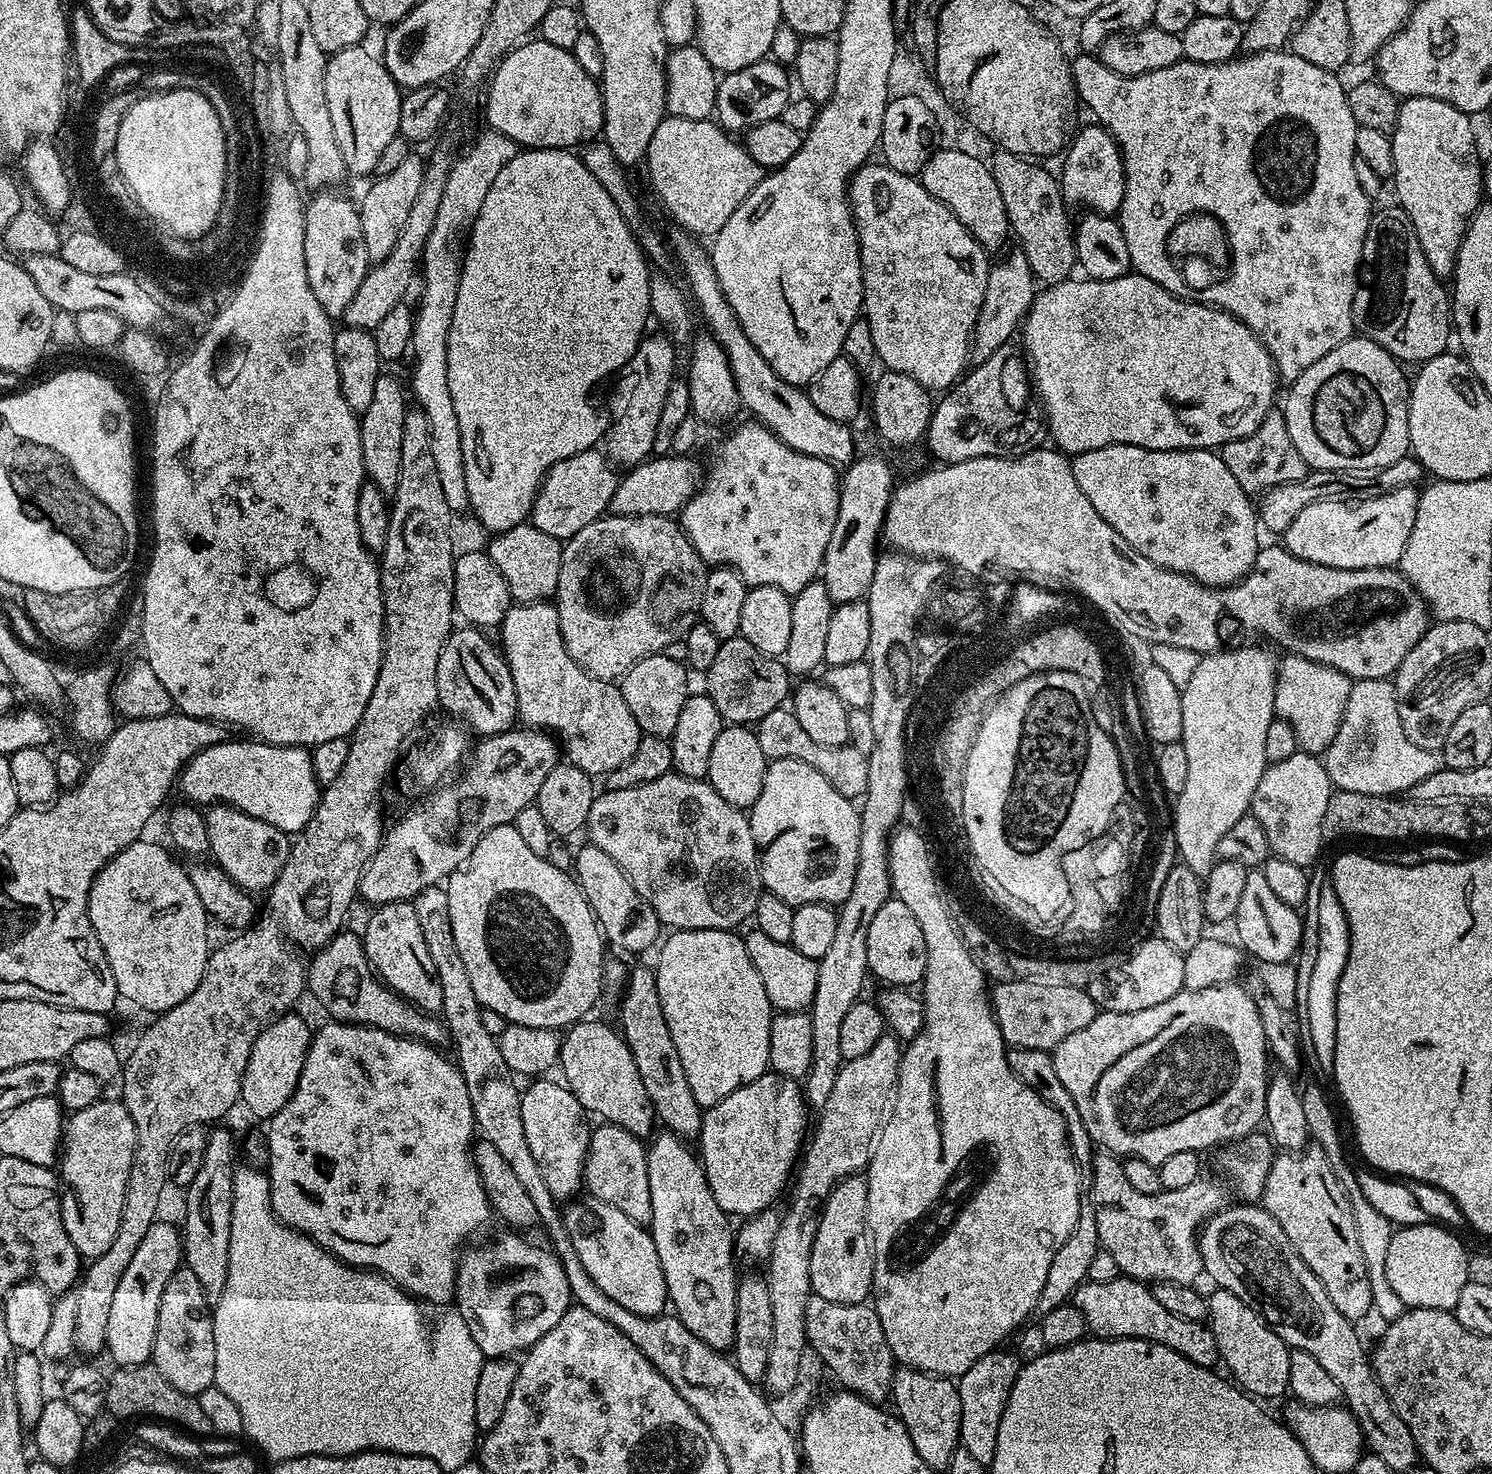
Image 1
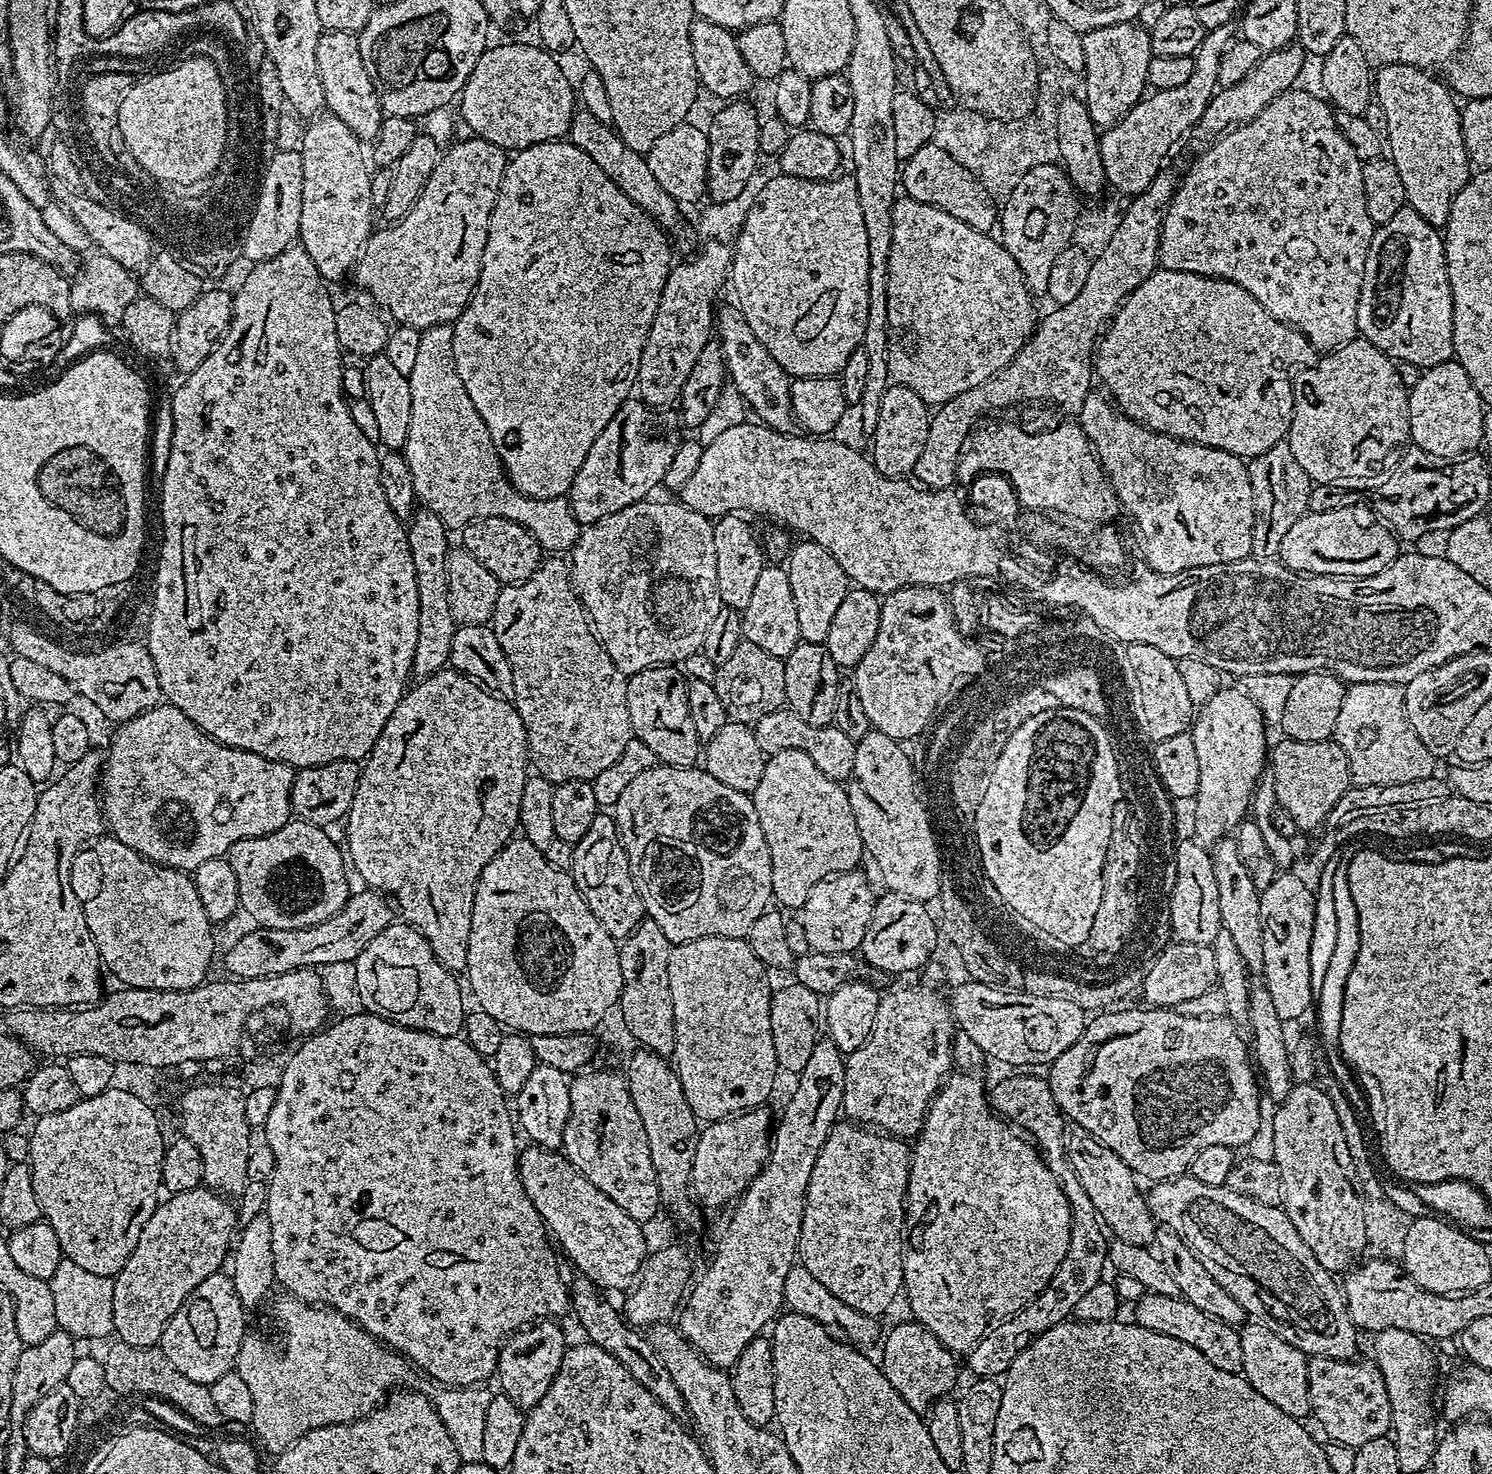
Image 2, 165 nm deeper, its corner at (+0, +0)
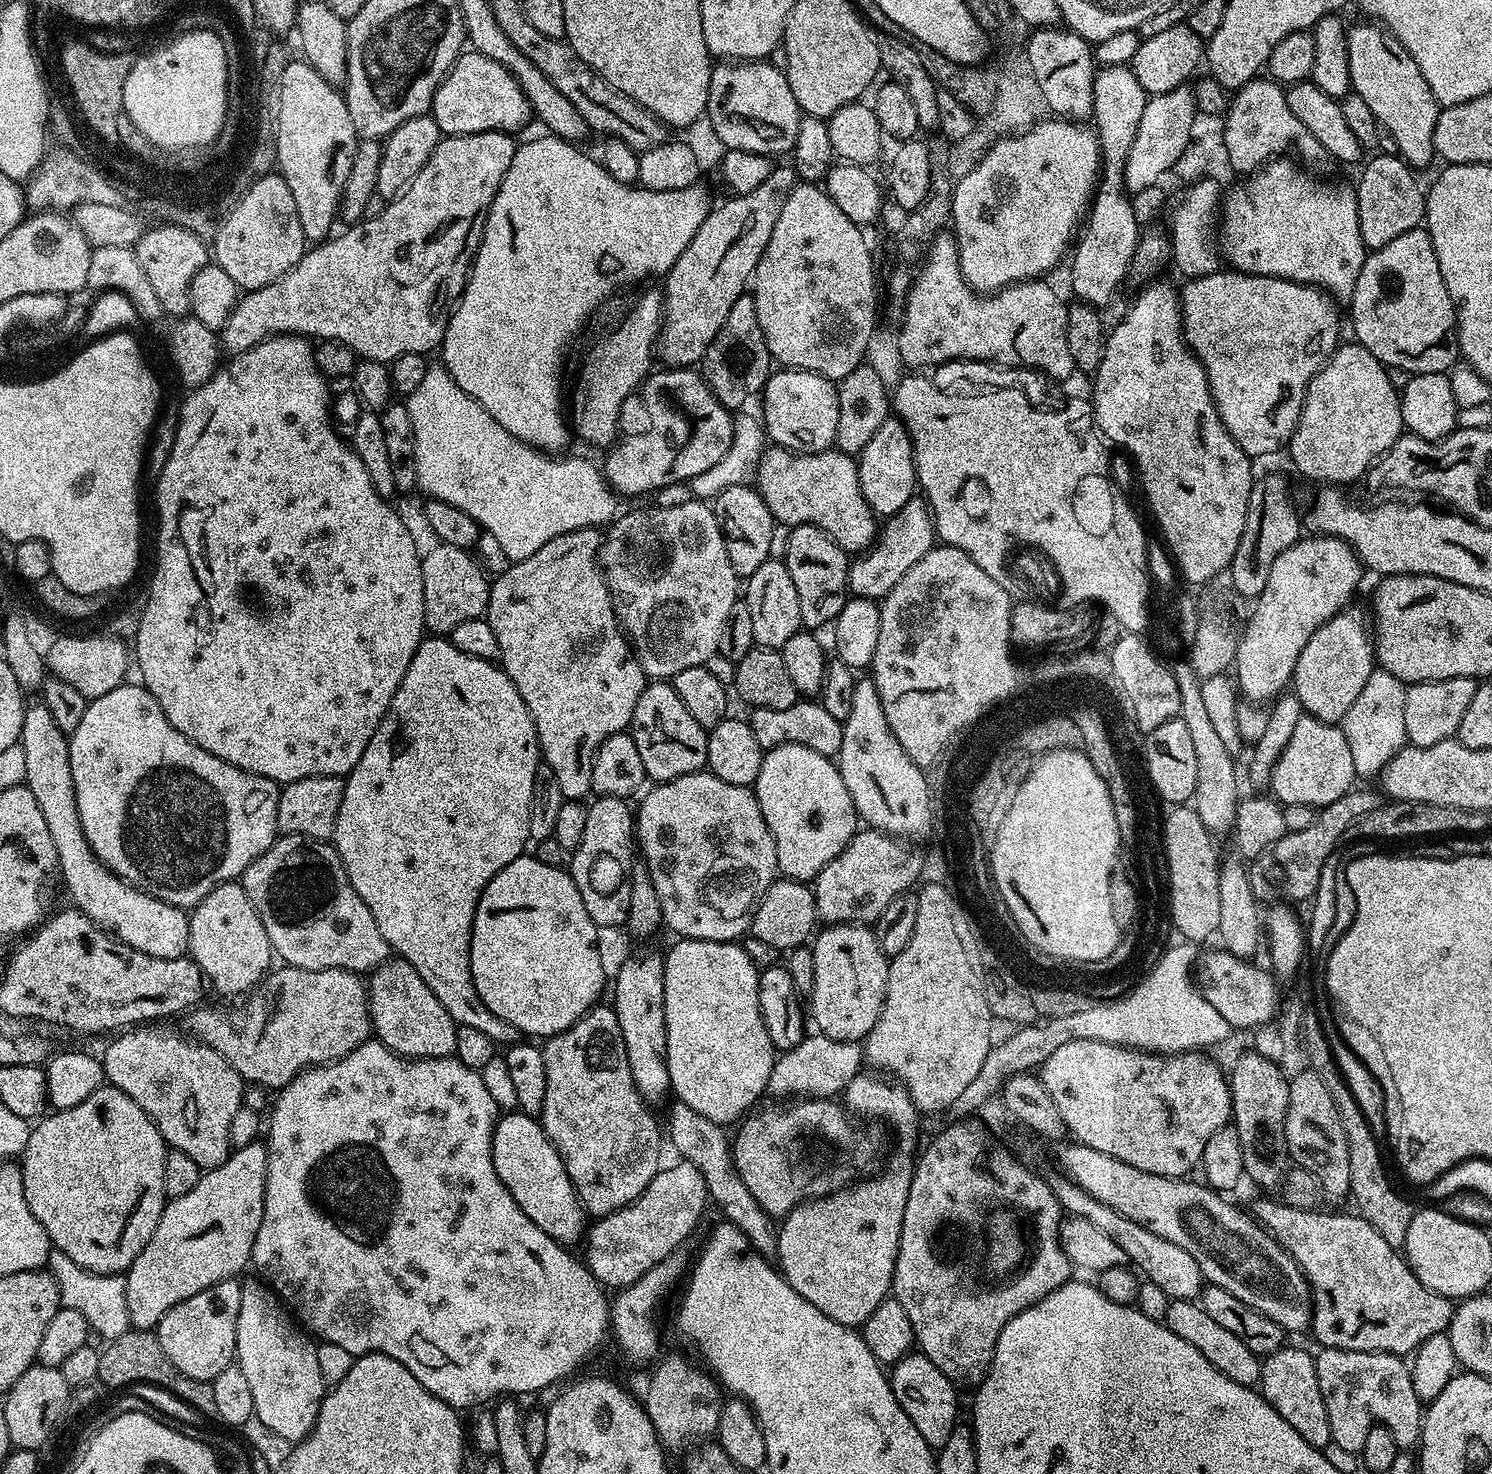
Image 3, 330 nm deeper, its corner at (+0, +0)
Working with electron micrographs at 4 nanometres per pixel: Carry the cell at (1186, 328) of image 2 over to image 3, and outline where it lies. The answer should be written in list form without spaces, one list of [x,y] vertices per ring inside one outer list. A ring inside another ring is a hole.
[[[1217,270],[1189,279],[1188,284],[1179,293],[1180,318],[1184,322],[1184,341],[1200,360],[1201,366],[1208,374],[1208,389],[1212,395],[1212,401],[1216,404],[1218,414],[1226,426],[1226,430],[1239,444],[1249,458],[1256,456],[1268,456],[1285,447],[1292,439],[1296,423],[1300,421],[1300,411],[1304,409],[1304,392],[1308,389],[1308,383],[1312,377],[1324,367],[1326,361],[1336,351],[1340,340],[1340,312],[1336,309],[1337,301],[1327,291],[1310,284],[1295,284],[1293,280],[1283,280],[1277,276],[1252,276],[1249,272],[1235,270]]]

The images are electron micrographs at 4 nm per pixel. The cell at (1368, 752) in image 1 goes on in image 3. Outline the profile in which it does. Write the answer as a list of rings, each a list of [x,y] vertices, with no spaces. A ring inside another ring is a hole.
[[[1374,670],[1367,679],[1366,686],[1353,706],[1344,716],[1340,727],[1346,734],[1350,746],[1351,758],[1357,777],[1379,775],[1387,764],[1403,748],[1408,739],[1404,721],[1404,703],[1406,702],[1406,685],[1394,674],[1383,670]]]

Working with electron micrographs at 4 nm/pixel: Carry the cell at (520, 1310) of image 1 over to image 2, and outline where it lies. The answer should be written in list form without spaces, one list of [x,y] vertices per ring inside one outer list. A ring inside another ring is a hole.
[[[545,1318],[504,1341],[496,1354],[495,1379],[500,1379],[499,1391],[521,1410],[533,1408],[550,1388],[550,1382],[560,1369],[566,1341],[559,1323]]]

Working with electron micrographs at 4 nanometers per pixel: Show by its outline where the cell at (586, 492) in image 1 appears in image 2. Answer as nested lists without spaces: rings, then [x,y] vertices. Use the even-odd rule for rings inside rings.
[[[628,398],[614,418],[606,422],[606,430],[594,438],[594,446],[590,446],[586,462],[578,466],[566,497],[572,517],[581,526],[598,522],[606,514],[626,510],[626,506],[651,497],[655,493],[652,491],[661,487],[663,475],[682,441],[677,421],[667,420],[664,415],[639,398]]]

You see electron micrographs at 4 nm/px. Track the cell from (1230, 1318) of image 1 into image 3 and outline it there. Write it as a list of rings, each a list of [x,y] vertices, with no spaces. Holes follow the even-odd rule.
[[[1285,1346],[1263,1357],[1260,1366],[1259,1391],[1266,1402],[1310,1442],[1310,1446],[1324,1449],[1332,1443],[1330,1418],[1326,1418],[1326,1402],[1322,1402],[1322,1390],[1318,1386],[1318,1370],[1315,1355],[1304,1348]]]

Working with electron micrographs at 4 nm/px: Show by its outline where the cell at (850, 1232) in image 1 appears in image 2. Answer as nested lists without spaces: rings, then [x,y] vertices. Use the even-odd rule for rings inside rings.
[[[840,1122],[832,1129],[832,1134],[826,1138],[822,1150],[818,1154],[818,1162],[814,1162],[814,1170],[810,1170],[810,1182],[806,1190],[804,1199],[804,1209],[802,1210],[802,1226],[800,1227],[800,1243],[798,1245],[798,1260],[834,1298],[838,1298],[854,1310],[858,1310],[867,1316],[879,1317],[880,1312],[884,1312],[892,1304],[892,1299],[902,1292],[903,1272],[900,1269],[902,1259],[902,1244],[896,1241],[896,1227],[899,1229],[904,1215],[904,1206],[906,1203],[906,1185],[908,1183],[908,1162],[910,1159],[910,1148],[903,1139],[881,1134],[868,1126],[861,1126],[855,1122]]]

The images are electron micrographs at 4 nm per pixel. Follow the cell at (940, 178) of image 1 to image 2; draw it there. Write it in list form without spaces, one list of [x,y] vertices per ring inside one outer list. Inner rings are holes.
[[[936,144],[922,146],[922,150],[903,161],[902,192],[912,200],[946,210],[946,214],[954,214],[958,222],[966,222],[966,226],[974,226],[974,230],[979,232],[991,233],[997,227],[998,208],[992,196],[986,194],[982,182],[978,182],[962,162],[954,162],[954,158]]]

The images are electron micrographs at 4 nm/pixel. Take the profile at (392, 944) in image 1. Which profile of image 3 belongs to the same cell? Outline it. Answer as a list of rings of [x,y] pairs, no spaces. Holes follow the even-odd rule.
[[[389,958],[371,973],[370,979],[366,984],[368,1013],[372,1016],[375,1039],[399,1056],[414,1060],[442,1058],[455,1053],[458,1025],[446,1014],[446,1006],[434,998],[430,986],[422,982],[422,974],[418,974],[414,966],[399,958]]]

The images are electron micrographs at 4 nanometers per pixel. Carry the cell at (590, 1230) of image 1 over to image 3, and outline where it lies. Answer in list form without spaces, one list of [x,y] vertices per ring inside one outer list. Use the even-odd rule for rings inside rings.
[[[519,1110],[501,1115],[492,1139],[492,1157],[498,1178],[502,1178],[506,1190],[510,1190],[514,1202],[522,1206],[526,1218],[530,1218],[534,1226],[565,1246],[572,1246],[576,1239],[577,1243],[585,1235],[584,1206],[576,1196],[558,1150],[544,1133],[544,1126],[537,1117],[527,1116]]]

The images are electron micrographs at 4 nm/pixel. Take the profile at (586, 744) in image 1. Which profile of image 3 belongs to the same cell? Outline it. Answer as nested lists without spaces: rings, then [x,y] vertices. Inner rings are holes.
[[[583,528],[567,532],[561,536],[556,536],[542,550],[538,550],[530,558],[525,560],[517,559],[516,565],[509,572],[504,572],[495,581],[490,584],[488,594],[488,606],[486,609],[486,619],[490,627],[494,630],[496,641],[500,647],[499,655],[504,656],[502,667],[511,680],[516,684],[520,691],[520,696],[524,699],[524,705],[528,707],[528,713],[532,716],[532,721],[536,723],[536,738],[540,741],[540,754],[543,763],[554,774],[558,782],[558,790],[563,794],[565,800],[585,799],[584,795],[592,792],[592,763],[596,757],[596,751],[600,749],[600,744],[606,742],[616,732],[625,731],[631,725],[634,706],[646,687],[646,673],[639,663],[636,664],[628,657],[628,648],[624,645],[624,640],[620,637],[620,632],[616,629],[618,625],[618,612],[614,607],[613,593],[610,591],[610,585],[602,575],[598,567],[597,553],[600,551],[601,533],[595,528]]]

